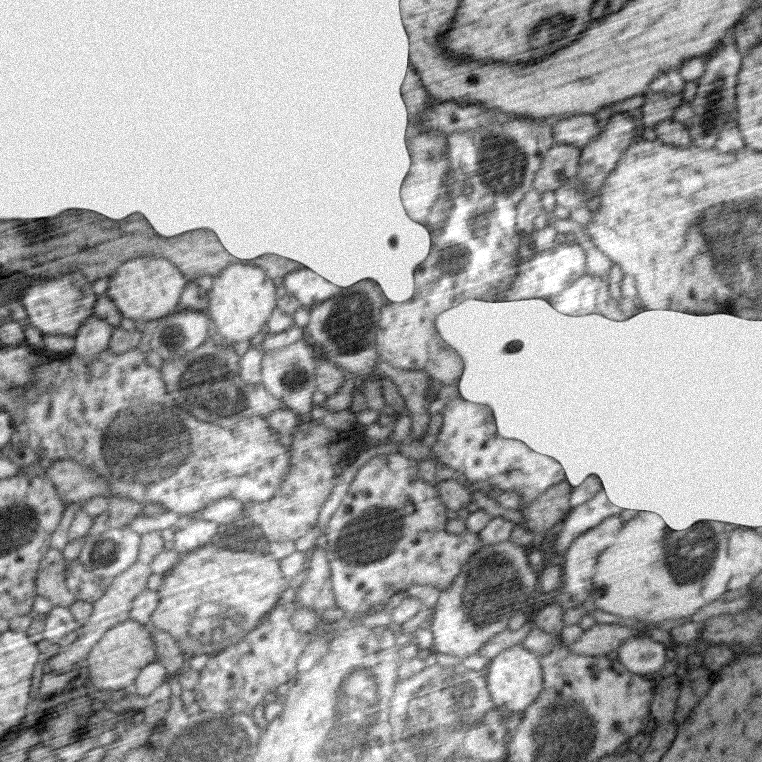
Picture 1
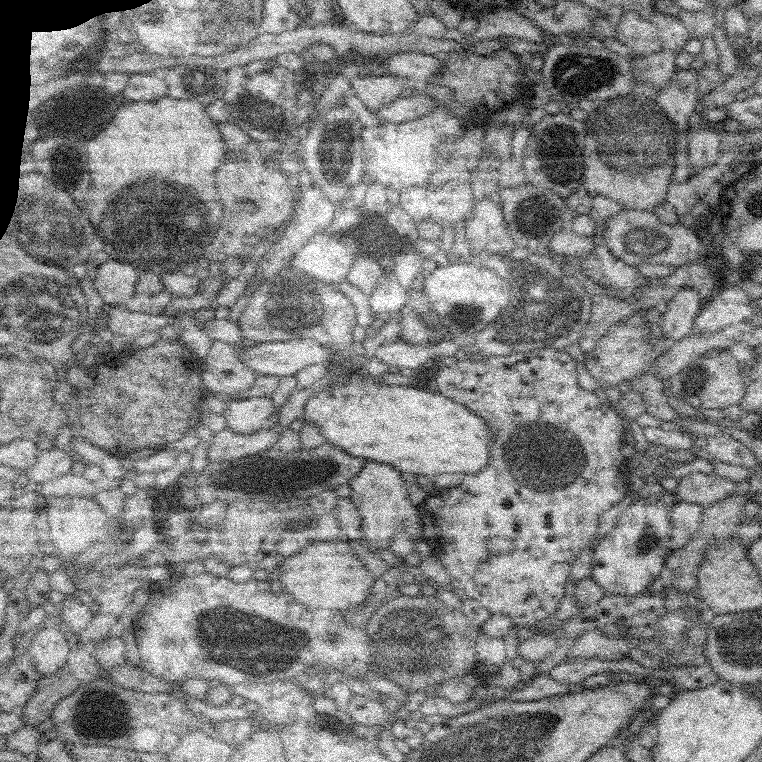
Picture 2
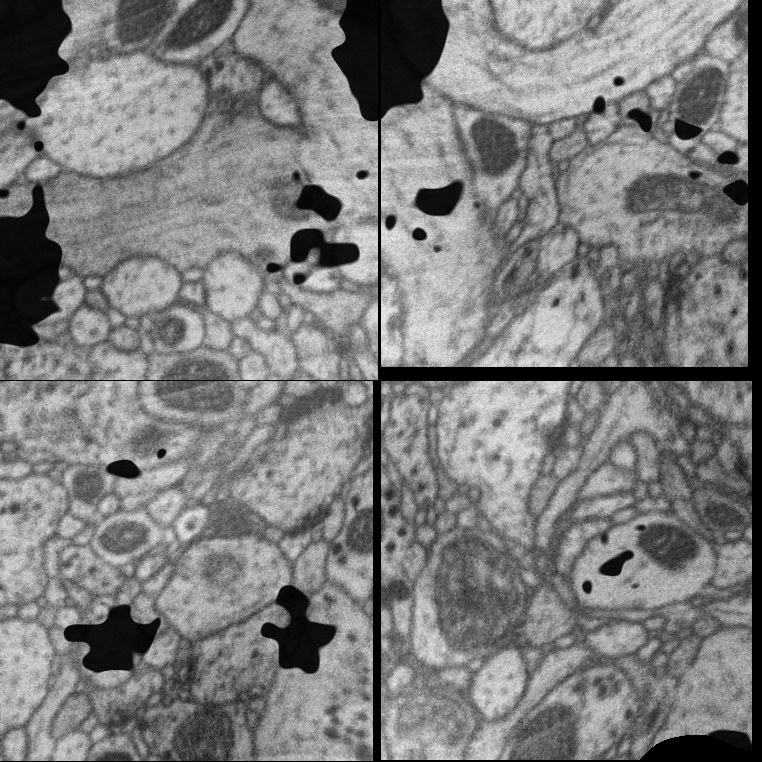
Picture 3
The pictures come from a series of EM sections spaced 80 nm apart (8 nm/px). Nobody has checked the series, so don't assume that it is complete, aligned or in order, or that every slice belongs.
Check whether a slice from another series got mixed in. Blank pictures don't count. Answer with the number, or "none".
2

